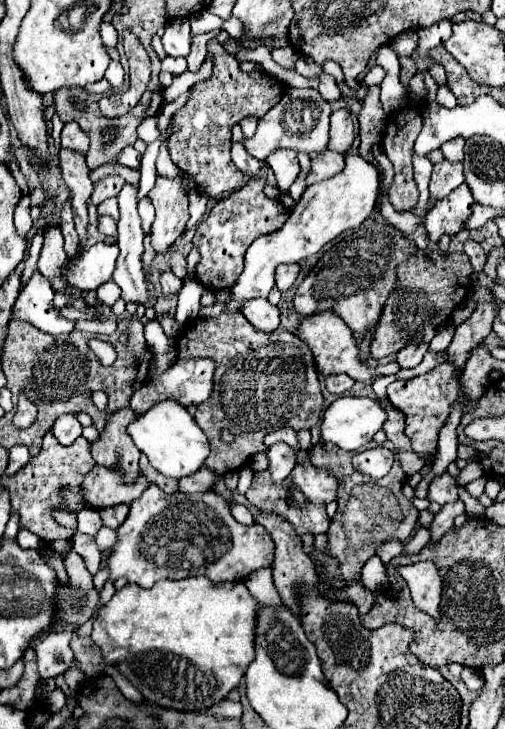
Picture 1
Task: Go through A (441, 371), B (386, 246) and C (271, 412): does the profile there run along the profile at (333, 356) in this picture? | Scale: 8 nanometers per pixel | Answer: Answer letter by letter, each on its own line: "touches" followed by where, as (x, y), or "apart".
A: apart
B: touches (340, 319)
C: touches (310, 349)

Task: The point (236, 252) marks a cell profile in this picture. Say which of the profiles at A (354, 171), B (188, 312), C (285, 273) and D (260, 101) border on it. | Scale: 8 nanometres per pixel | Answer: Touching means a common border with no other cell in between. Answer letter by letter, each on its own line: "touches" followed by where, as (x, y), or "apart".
A: touches (253, 241)
B: touches (201, 283)
C: apart
D: touches (240, 186)

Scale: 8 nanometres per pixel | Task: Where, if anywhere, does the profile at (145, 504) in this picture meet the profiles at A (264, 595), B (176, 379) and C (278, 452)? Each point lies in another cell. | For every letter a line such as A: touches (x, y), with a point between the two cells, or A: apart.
A: touches (255, 571)
B: apart
C: apart

